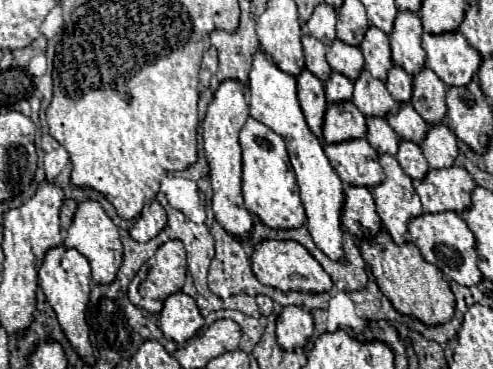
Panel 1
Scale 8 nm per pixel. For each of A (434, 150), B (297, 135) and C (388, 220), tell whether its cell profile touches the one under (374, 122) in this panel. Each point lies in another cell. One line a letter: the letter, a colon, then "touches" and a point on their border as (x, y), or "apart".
A: apart
B: apart
C: touches (388, 154)

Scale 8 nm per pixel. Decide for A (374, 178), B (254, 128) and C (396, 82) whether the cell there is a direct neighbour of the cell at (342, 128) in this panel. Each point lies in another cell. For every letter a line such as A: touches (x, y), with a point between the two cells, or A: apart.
A: touches (343, 140)
B: apart
C: apart

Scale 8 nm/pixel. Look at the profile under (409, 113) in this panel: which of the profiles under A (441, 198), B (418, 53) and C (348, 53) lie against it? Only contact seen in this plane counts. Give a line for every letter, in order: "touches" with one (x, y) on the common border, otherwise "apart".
A: apart
B: apart
C: apart

